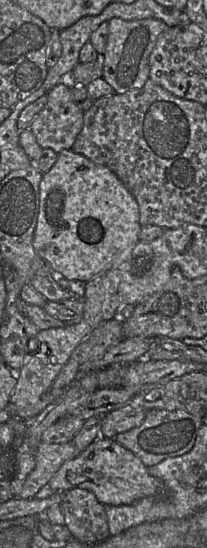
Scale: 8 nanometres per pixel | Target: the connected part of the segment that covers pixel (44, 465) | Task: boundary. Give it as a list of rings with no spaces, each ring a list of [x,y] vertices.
[[[41,441],[36,450],[35,467],[27,476],[19,498],[36,498],[37,492],[57,472],[60,466],[79,454],[72,441],[65,443],[45,443]]]

